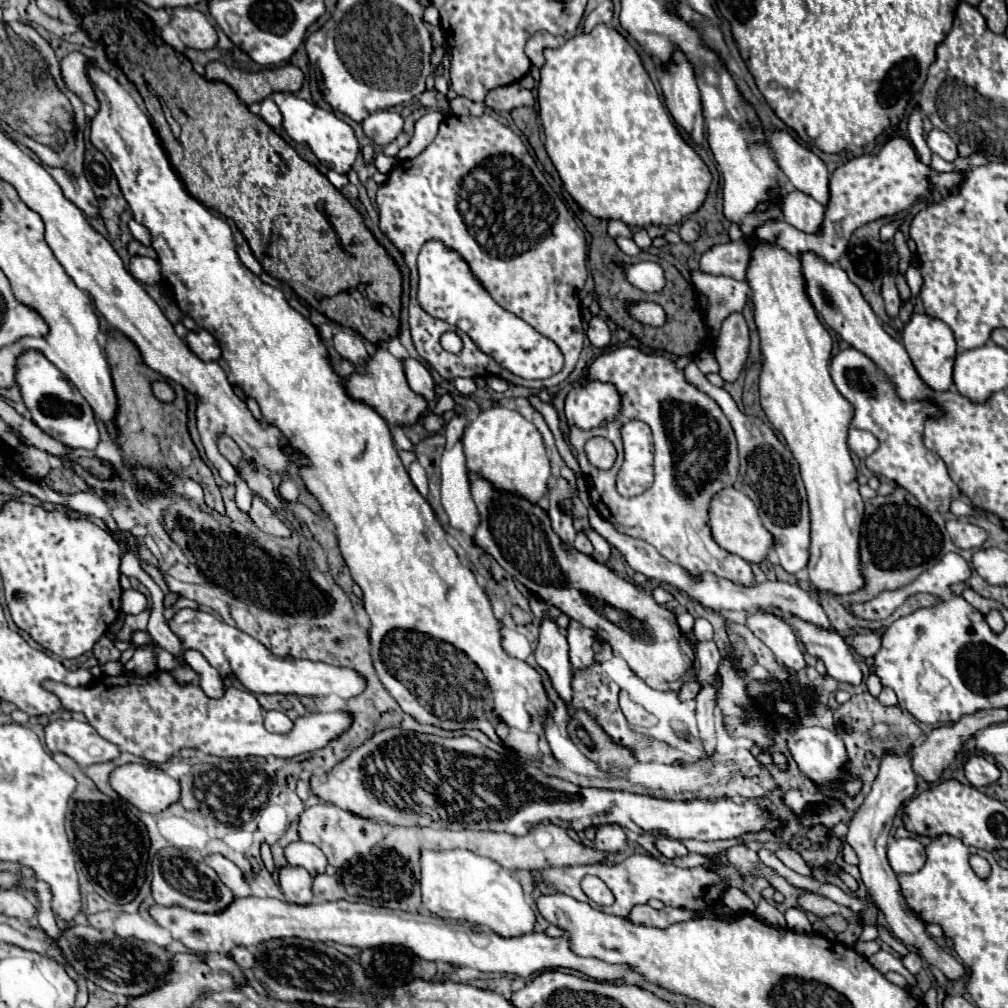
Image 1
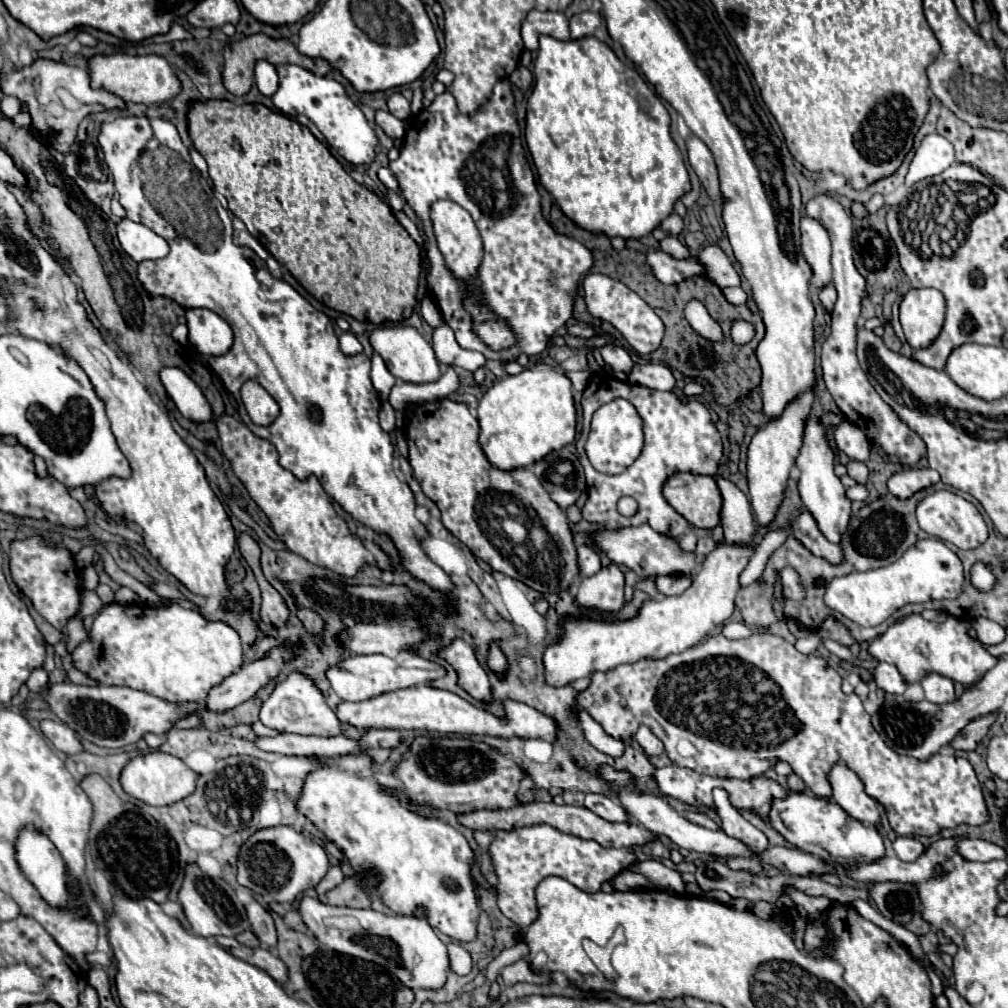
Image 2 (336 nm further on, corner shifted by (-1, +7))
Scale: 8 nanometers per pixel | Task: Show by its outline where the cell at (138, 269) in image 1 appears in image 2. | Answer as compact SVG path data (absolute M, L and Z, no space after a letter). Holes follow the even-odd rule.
M122 219L118 225L118 239L122 249L136 261L142 263L146 259L162 259L168 255L168 243L152 233L146 225L134 223L130 219Z

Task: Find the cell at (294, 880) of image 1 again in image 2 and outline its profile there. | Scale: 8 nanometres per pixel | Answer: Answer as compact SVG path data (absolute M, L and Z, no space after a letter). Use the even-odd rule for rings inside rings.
M304 895L298 911L310 929L310 933L326 947L360 957L366 961L380 963L390 969L410 989L440 989L446 983L450 971L450 959L446 945L436 937L426 919L414 915L384 915L372 909L350 909L332 907L318 899ZM444 953L444 959L442 959Z

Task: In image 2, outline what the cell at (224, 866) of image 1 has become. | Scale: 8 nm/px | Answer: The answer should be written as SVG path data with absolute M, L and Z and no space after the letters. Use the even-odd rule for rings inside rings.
M250 901L246 905L246 913L248 913L248 921L252 925L252 931L258 935L258 939L262 943L276 945L276 927L274 927L270 911L266 911L258 901Z

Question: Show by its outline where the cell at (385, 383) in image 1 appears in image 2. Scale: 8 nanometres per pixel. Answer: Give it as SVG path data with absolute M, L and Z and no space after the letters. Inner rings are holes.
M386 327L386 329L374 329L370 333L370 345L372 349L384 359L388 371L408 383L430 383L438 381L440 377L440 365L434 357L434 351L430 349L430 343L412 327Z

